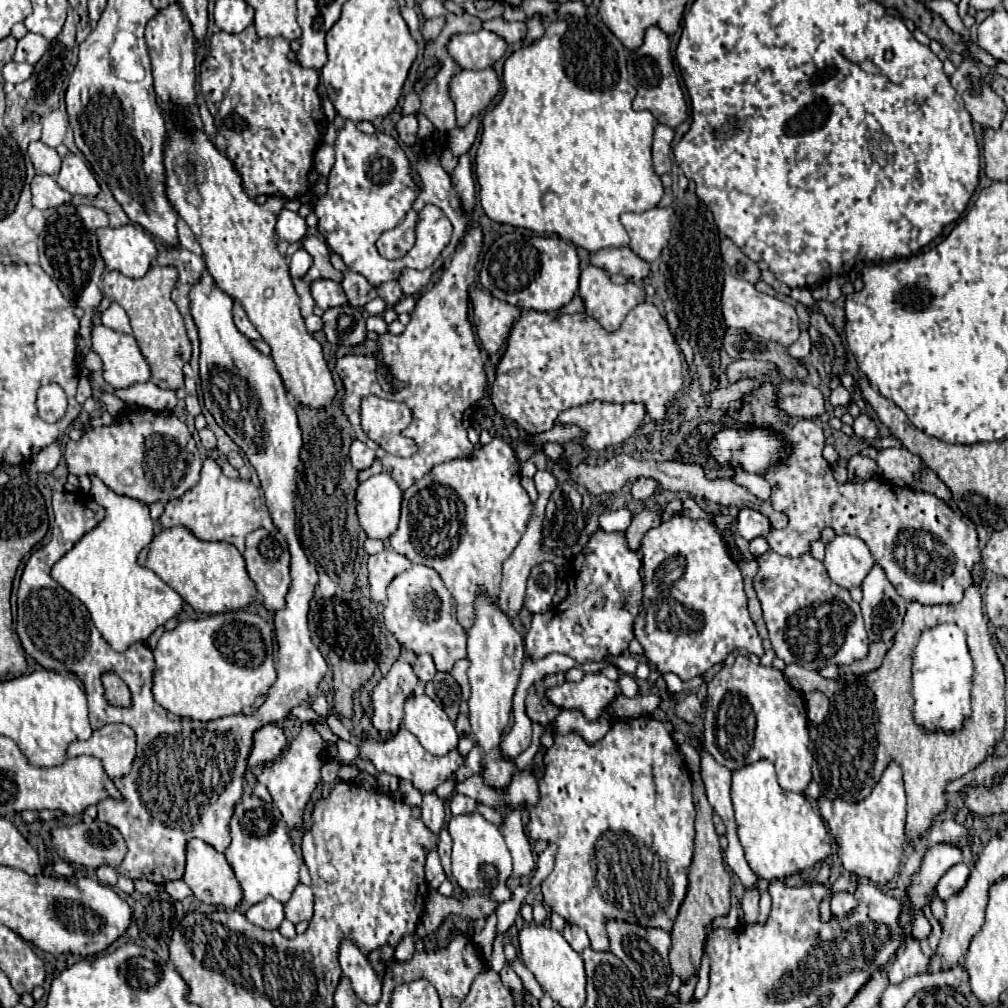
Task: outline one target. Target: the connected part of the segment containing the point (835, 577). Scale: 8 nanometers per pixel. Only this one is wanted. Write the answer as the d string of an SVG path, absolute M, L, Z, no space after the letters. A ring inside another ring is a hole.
M836 535L826 545L824 567L832 583L850 589L860 587L864 577L868 575L874 557L870 555L866 543L862 539L850 535Z

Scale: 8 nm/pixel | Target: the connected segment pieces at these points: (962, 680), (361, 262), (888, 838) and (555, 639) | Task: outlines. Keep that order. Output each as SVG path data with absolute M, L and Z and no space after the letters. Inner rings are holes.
M954 623L926 629L912 651L910 677L912 677L910 679L912 699L914 699L914 709L912 709L914 723L926 733L942 731L950 735L960 731L972 715L970 693L972 693L972 677L974 677L974 665L966 645L964 631Z
M346 119L338 129L334 149L336 163L328 175L328 191L314 207L318 217L318 231L324 235L328 247L342 257L350 271L364 275L374 287L398 279L404 267L430 267L440 255L418 255L418 245L414 245L414 249L396 261L384 261L374 245L382 231L394 229L404 219L406 211L410 211L412 201L416 199L410 161L406 159L400 145L384 133L366 135Z
M890 763L884 771L882 779L874 785L872 793L860 803L846 803L846 801L830 801L820 799L820 813L830 825L838 847L840 859L846 871L856 877L866 877L872 883L886 885L894 879L902 855L904 855L904 821L906 821L906 795L902 783L902 771L896 763Z
M598 529L590 535L584 549L574 557L572 580L568 584L568 597L550 613L546 623L532 623L524 637L526 653L532 659L546 657L550 653L562 653L578 663L602 661L604 657L620 655L628 651L634 639L634 621L642 611L642 561L636 551L628 547L626 535L606 533ZM582 627L582 633L574 629Z

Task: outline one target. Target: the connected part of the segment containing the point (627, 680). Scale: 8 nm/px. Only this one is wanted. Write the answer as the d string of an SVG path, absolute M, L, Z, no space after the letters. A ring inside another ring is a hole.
M620 675L618 685L620 685L620 689L622 689L622 693L624 693L626 697L632 699L632 697L638 695L638 683L636 683L634 677L630 677L630 675Z

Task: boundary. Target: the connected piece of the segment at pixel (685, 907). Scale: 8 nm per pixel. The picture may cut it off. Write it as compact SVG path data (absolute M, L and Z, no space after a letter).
M694 775L694 803L696 803L696 847L694 861L688 877L688 895L680 907L680 915L676 917L672 929L672 951L670 951L670 967L672 973L680 977L682 983L688 983L692 975L700 969L700 959L704 953L704 945L708 937L714 933L712 921L728 915L730 911L730 875L722 861L722 849L718 843L718 833L712 823L712 807L704 795L704 783L700 775Z

